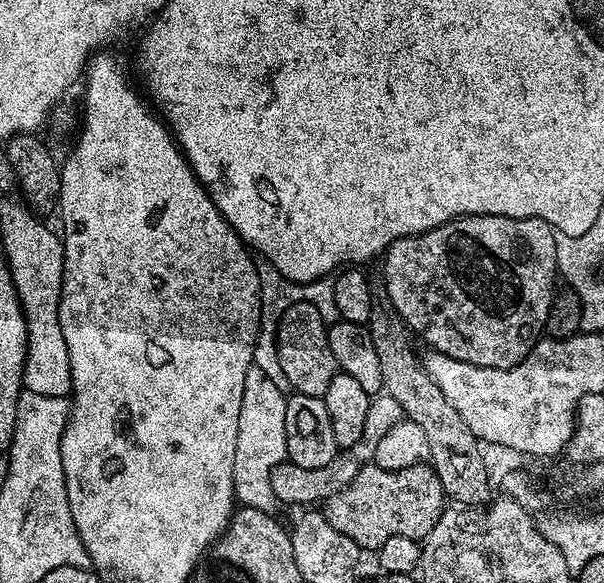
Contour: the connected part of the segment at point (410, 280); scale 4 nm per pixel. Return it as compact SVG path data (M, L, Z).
M467 214L465 218L453 218L442 226L432 228L423 234L409 234L406 238L396 240L386 249L382 266L384 285L392 300L394 310L405 321L415 335L418 334L427 342L430 350L438 350L444 356L452 356L452 360L460 360L464 364L476 364L480 368L500 368L507 370L519 366L530 355L530 349L540 341L546 329L550 305L554 302L556 287L554 278L559 277L556 264L556 240L554 227L539 218L509 218L495 214Z

